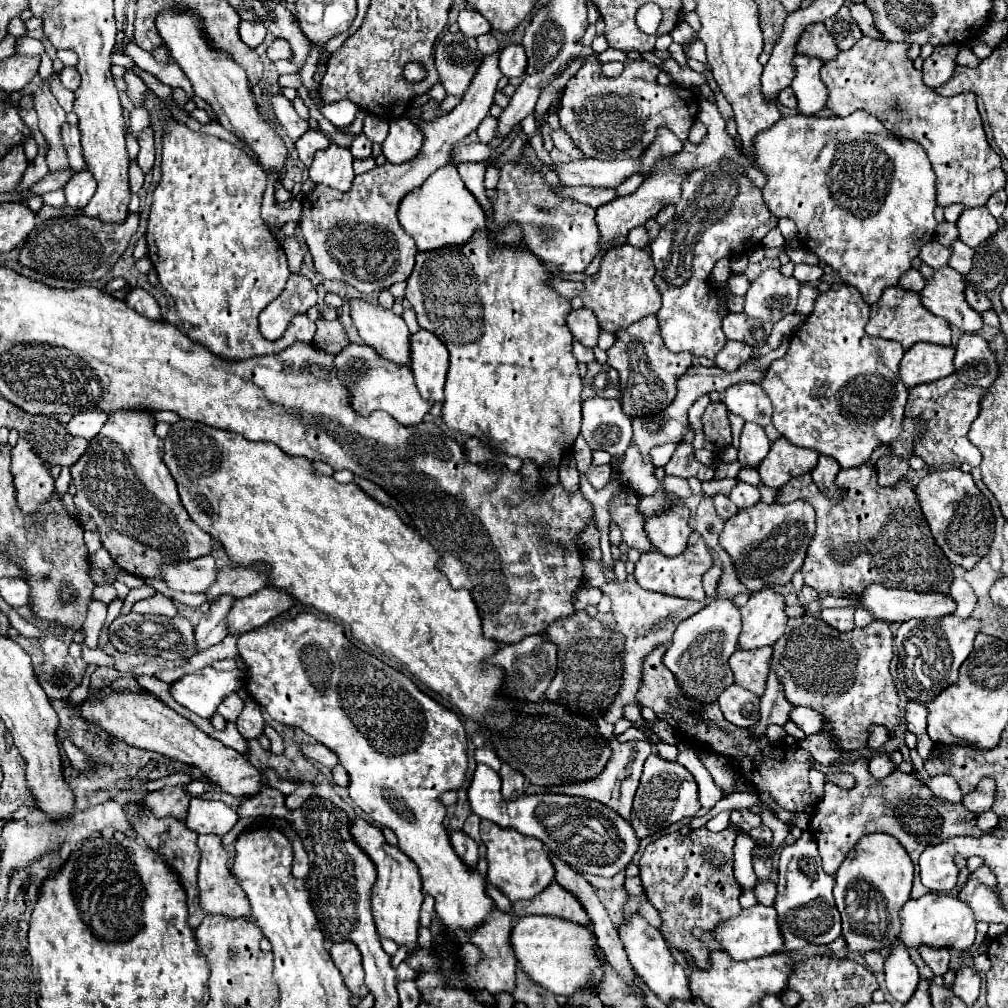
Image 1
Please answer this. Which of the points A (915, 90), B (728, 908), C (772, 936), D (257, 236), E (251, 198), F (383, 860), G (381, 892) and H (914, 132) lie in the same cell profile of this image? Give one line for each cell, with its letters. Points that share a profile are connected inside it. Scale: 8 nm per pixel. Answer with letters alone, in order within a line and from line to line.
A H
B
C
D E
F G

